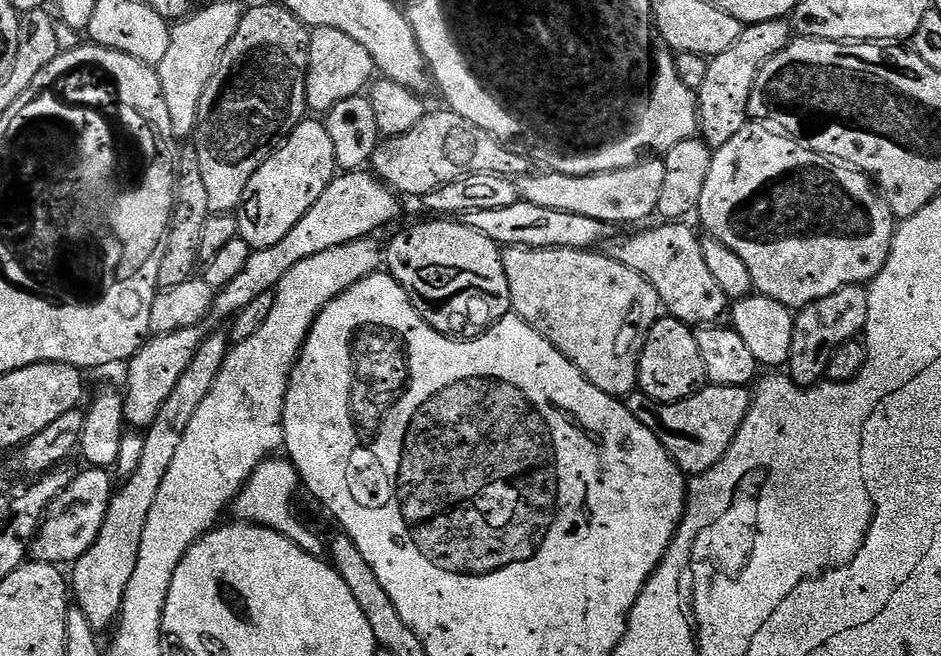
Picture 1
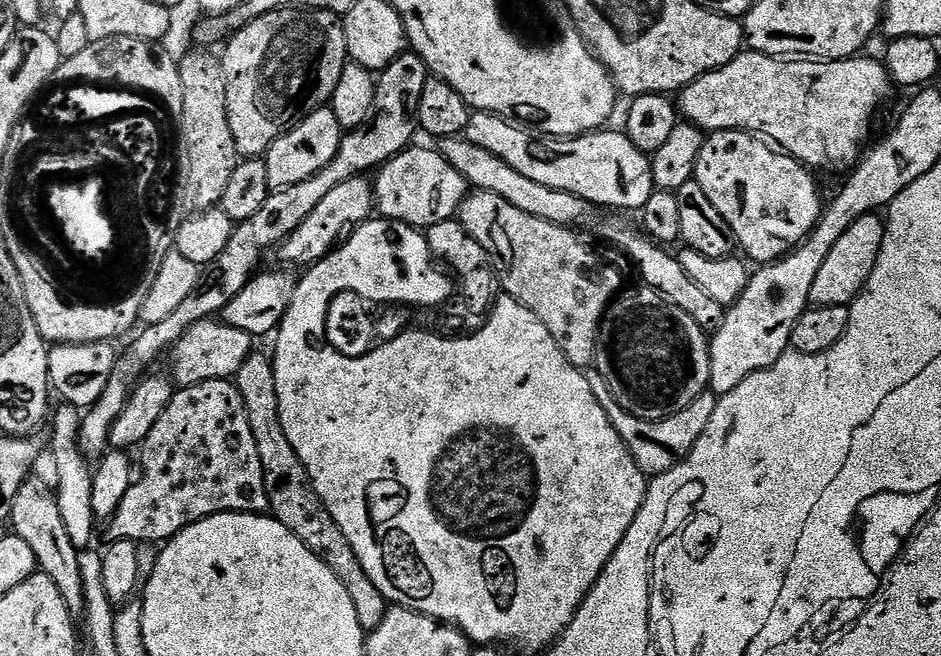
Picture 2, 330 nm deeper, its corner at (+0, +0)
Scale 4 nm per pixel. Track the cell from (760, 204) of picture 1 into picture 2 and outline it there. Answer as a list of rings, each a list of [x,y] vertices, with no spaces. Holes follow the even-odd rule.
[[[714,132],[705,139],[702,146],[702,154],[698,154],[698,162],[696,163],[696,174],[694,182],[698,186],[702,186],[702,190],[706,190],[706,198],[710,198],[710,202],[714,202],[714,206],[718,209],[718,214],[722,214],[722,218],[726,218],[726,222],[730,226],[730,230],[736,235],[736,242],[739,251],[749,261],[757,260],[757,265],[772,264],[776,260],[780,260],[789,252],[794,251],[800,243],[814,230],[814,226],[820,220],[822,211],[822,200],[820,204],[820,188],[816,185],[816,180],[811,176],[809,169],[801,164],[799,160],[788,155],[783,150],[777,150],[771,143],[765,142],[759,135],[750,132]]]

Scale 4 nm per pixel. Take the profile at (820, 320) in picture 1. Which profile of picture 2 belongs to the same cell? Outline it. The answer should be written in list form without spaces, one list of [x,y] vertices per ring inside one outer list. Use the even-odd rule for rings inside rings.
[[[872,213],[864,215],[846,230],[838,242],[834,242],[830,254],[826,254],[826,262],[818,269],[814,277],[814,286],[810,286],[810,301],[822,307],[842,307],[851,305],[852,301],[863,292],[870,274],[874,274],[874,266],[878,262],[878,254],[882,250],[884,237],[883,219]]]

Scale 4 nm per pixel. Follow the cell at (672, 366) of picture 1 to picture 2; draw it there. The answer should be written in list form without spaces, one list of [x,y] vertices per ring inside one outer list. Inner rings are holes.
[[[647,286],[629,287],[621,291],[608,305],[608,311],[600,325],[599,339],[602,352],[612,359],[616,372],[628,392],[640,405],[634,408],[637,416],[654,420],[671,416],[672,413],[690,406],[694,398],[709,391],[712,383],[712,349],[709,337],[700,329],[698,322],[678,306],[674,306],[665,296]]]

